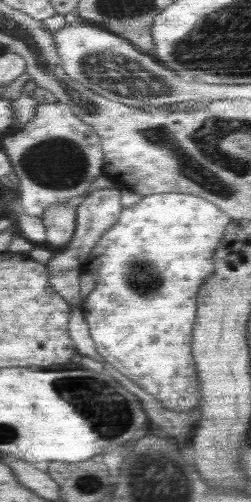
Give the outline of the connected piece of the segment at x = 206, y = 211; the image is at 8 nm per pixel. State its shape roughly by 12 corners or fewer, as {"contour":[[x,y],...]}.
{"contour":[[147,195],[81,260],[96,353],[201,405],[197,293],[230,220]]}

